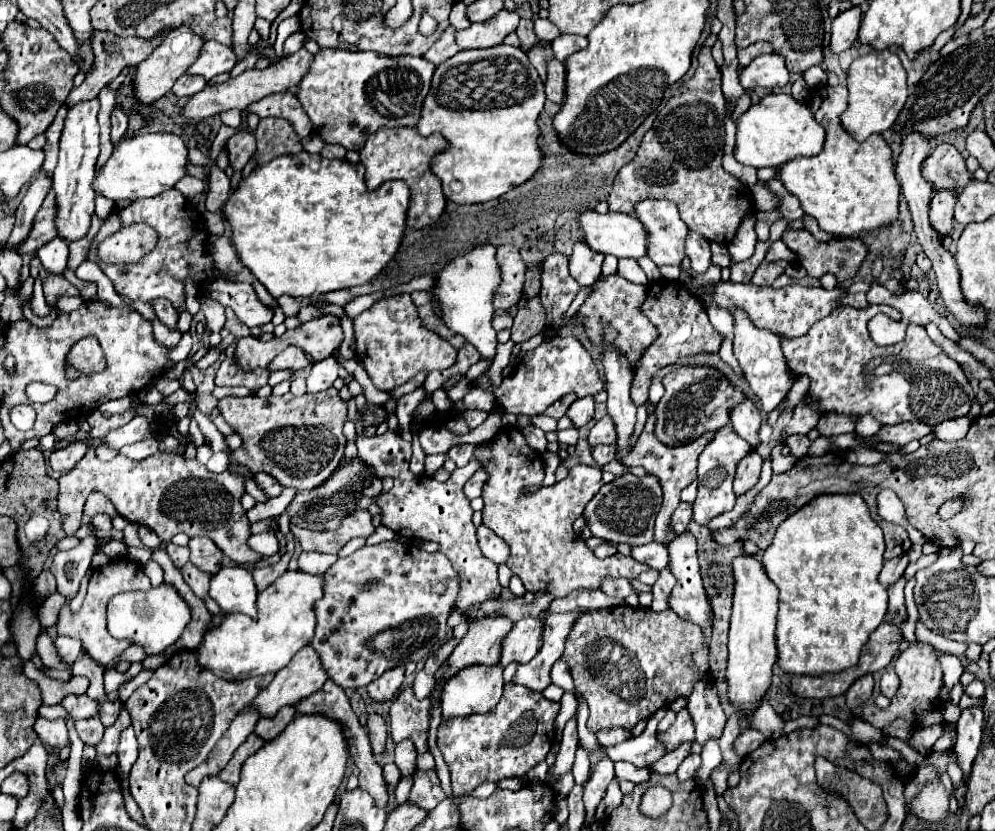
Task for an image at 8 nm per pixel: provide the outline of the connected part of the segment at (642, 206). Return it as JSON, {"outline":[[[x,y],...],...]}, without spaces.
{"outline":[[[641,200],[635,204],[635,216],[649,232],[647,256],[657,264],[681,264],[685,257],[685,238],[689,228],[679,218],[671,200]]]}

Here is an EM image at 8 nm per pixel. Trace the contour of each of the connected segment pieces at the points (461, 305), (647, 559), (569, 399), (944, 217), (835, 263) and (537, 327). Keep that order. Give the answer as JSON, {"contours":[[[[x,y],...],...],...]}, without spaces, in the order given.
{"contours":[[[[483,244],[473,248],[471,252],[457,256],[445,264],[435,278],[433,298],[439,302],[439,318],[461,336],[467,338],[477,350],[481,360],[492,359],[497,350],[497,332],[491,326],[491,318],[495,314],[493,296],[501,284],[501,268],[497,264],[497,246]]],[[[645,544],[645,546],[637,546],[637,548],[631,548],[631,556],[641,562],[641,564],[647,564],[649,568],[653,570],[663,570],[669,562],[669,556],[667,556],[667,548],[663,544]]],[[[569,393],[559,400],[555,401],[547,410],[545,411],[545,414],[547,416],[551,416],[552,418],[555,418],[556,420],[559,420],[561,417],[563,417],[566,414],[566,411],[568,407],[577,399],[577,396],[575,393]]],[[[939,192],[933,196],[931,200],[931,210],[929,210],[929,218],[931,218],[931,224],[933,228],[941,234],[941,236],[947,236],[951,234],[953,230],[953,206],[957,202],[957,196],[955,192]]],[[[787,228],[783,232],[781,240],[787,244],[789,250],[793,250],[799,256],[801,266],[813,278],[821,278],[823,274],[829,272],[837,280],[845,282],[845,280],[853,278],[859,272],[859,268],[861,268],[861,264],[863,264],[863,260],[867,256],[867,246],[859,238],[841,238],[841,240],[831,240],[827,244],[819,244],[809,230],[793,230],[793,228]]],[[[535,298],[517,310],[511,328],[511,340],[519,344],[541,334],[543,330],[545,330],[545,310],[541,308],[541,302]]]]}

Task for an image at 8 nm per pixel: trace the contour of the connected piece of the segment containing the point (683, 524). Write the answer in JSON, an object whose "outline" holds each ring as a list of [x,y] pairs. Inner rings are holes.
{"outline":[[[681,502],[679,506],[677,506],[677,510],[673,512],[673,516],[671,516],[671,524],[673,524],[673,530],[675,532],[685,532],[687,530],[687,524],[691,522],[691,518],[693,518],[693,506],[691,504],[685,504],[685,502]]]}

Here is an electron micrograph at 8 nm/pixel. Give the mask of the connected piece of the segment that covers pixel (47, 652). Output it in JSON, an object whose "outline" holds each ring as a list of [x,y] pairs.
{"outline":[[[41,632],[41,636],[37,638],[37,654],[41,656],[41,662],[45,668],[53,668],[53,670],[67,670],[67,664],[63,662],[63,658],[57,654],[55,642],[47,632]]]}

